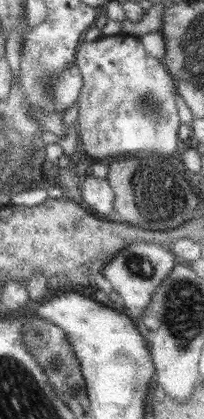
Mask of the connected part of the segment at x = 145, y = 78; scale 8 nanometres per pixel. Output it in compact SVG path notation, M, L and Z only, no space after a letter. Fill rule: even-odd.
M125 33L103 36L97 40L79 44L74 54L74 65L80 70L82 85L76 100L79 142L86 155L93 158L117 156L126 152L159 152L171 154L180 149L175 107L176 80L160 63L160 59L149 56L137 37Z

